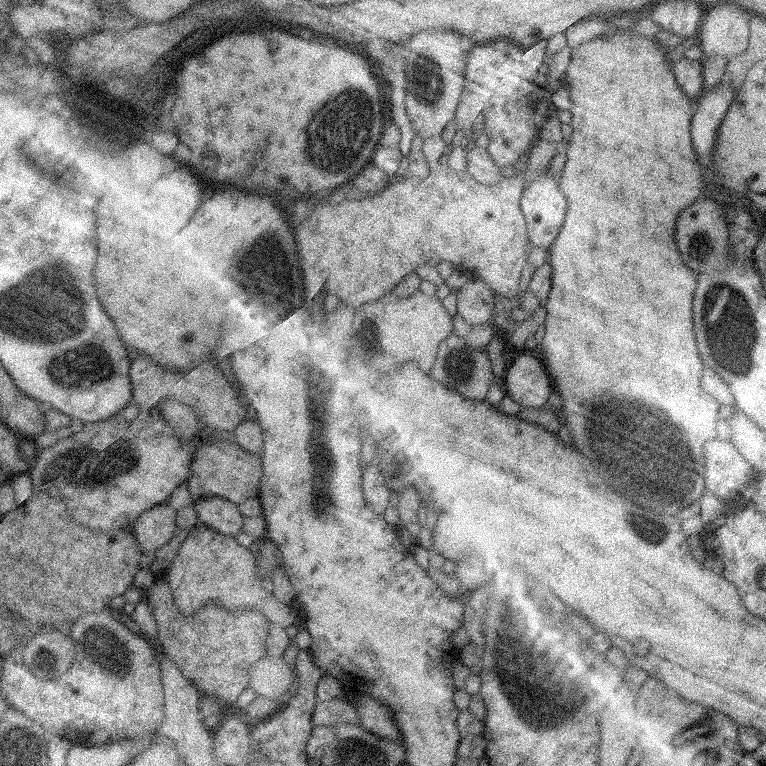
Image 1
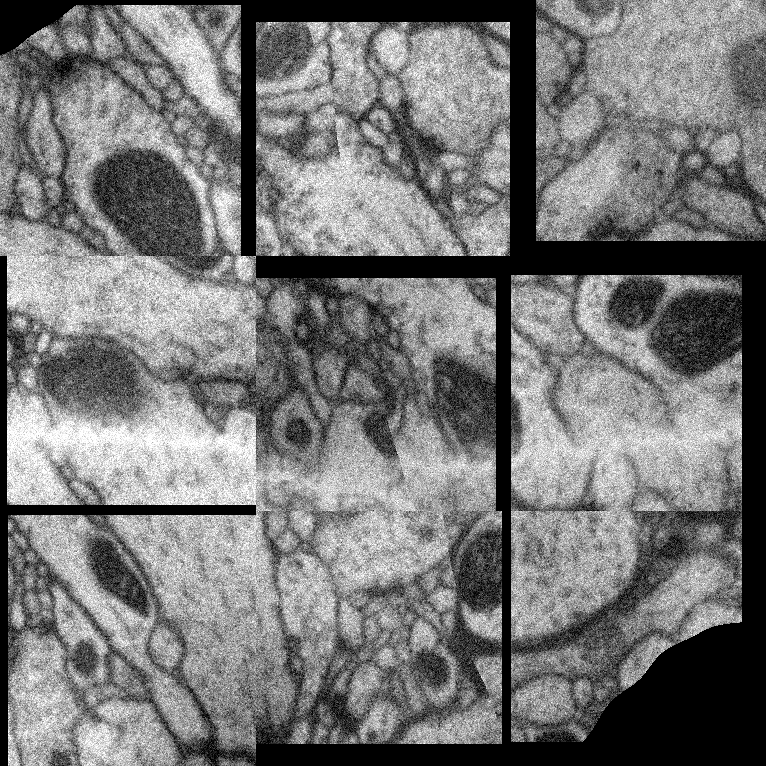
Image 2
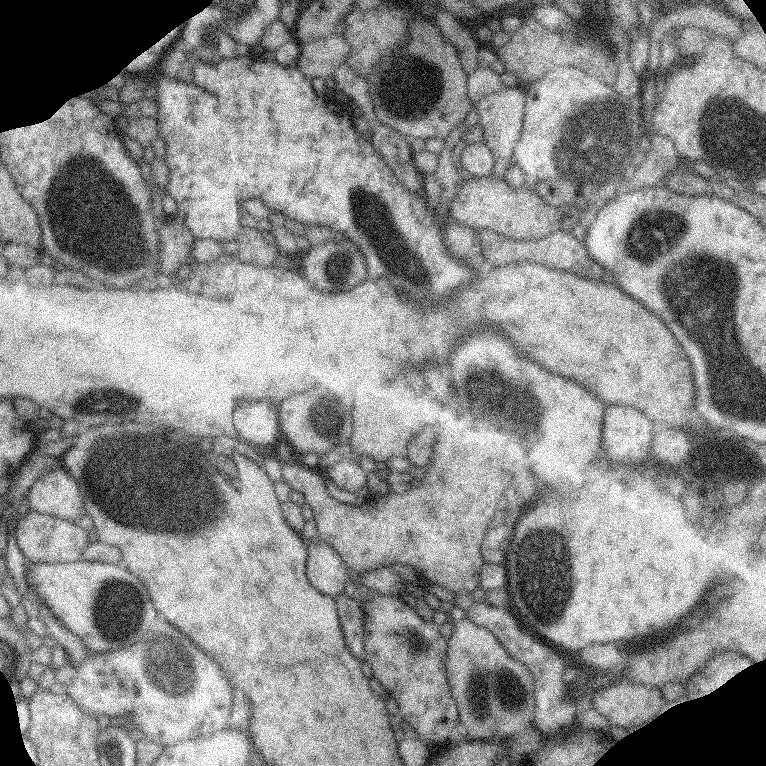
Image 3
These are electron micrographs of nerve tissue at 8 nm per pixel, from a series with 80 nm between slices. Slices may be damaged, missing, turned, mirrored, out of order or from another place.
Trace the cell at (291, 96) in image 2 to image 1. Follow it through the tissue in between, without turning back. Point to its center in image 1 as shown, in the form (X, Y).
(338, 712)

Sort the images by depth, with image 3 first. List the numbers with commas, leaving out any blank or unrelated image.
3, 1, 2

